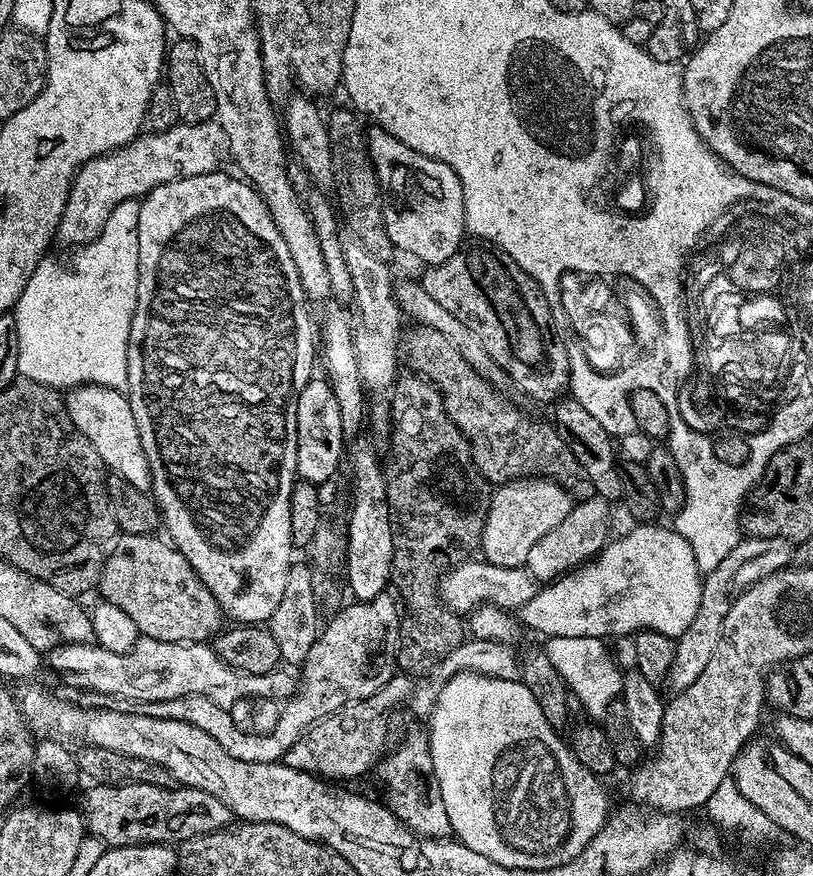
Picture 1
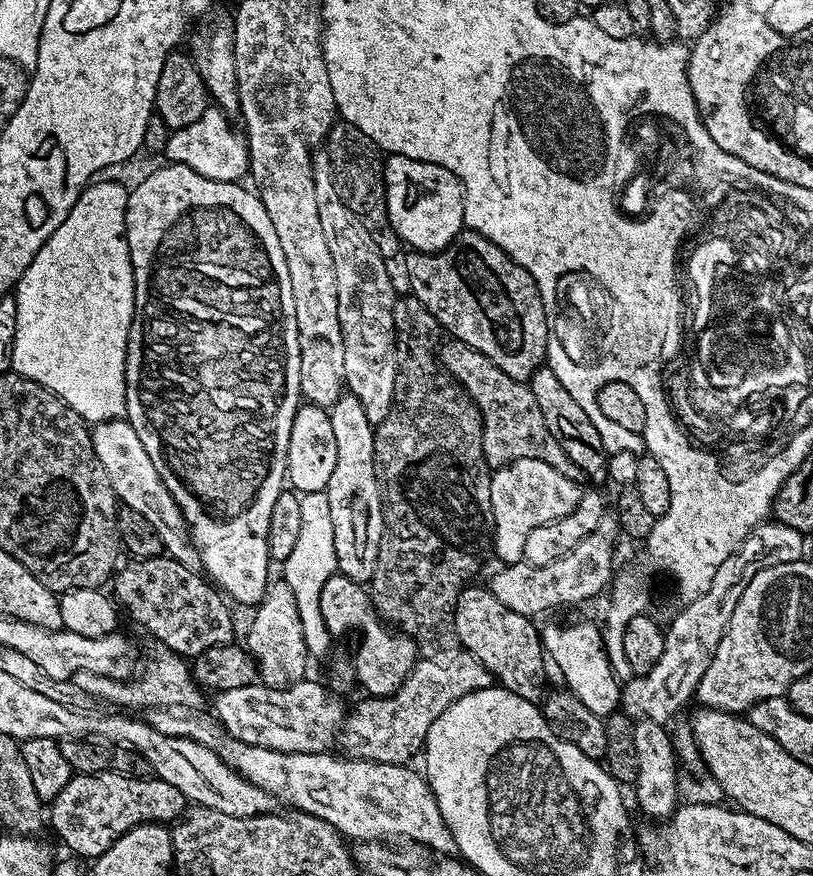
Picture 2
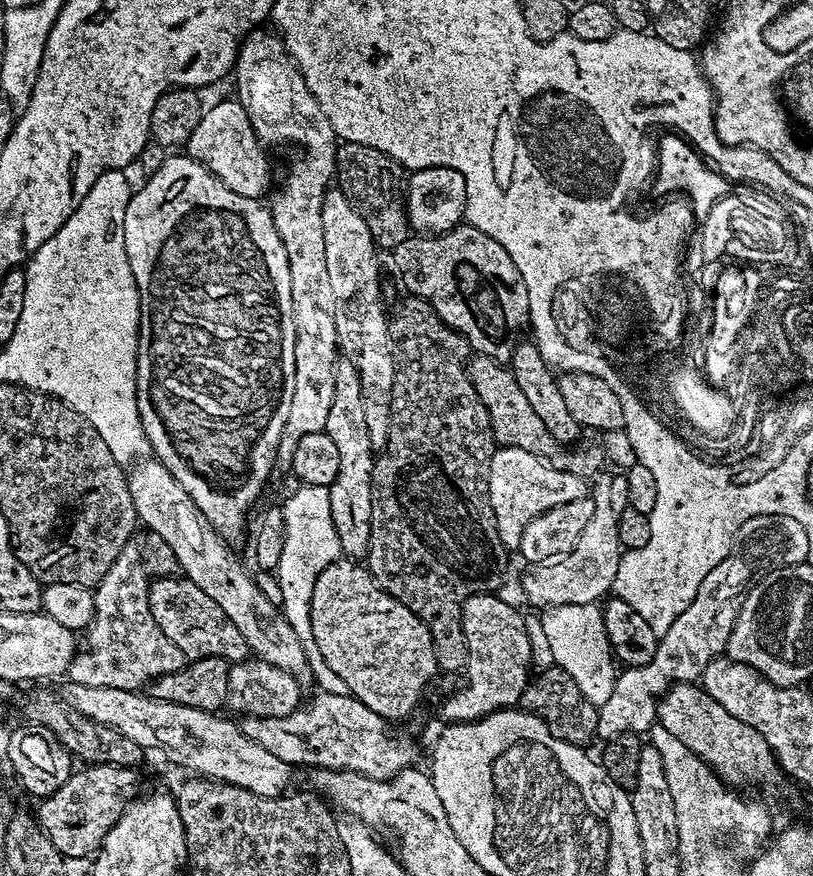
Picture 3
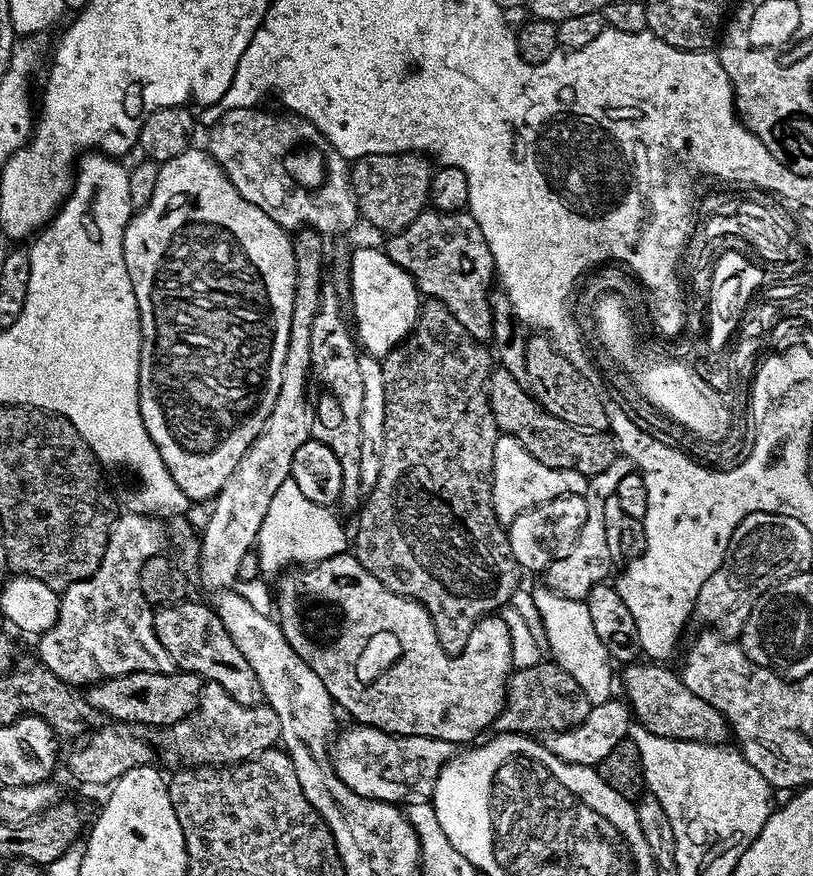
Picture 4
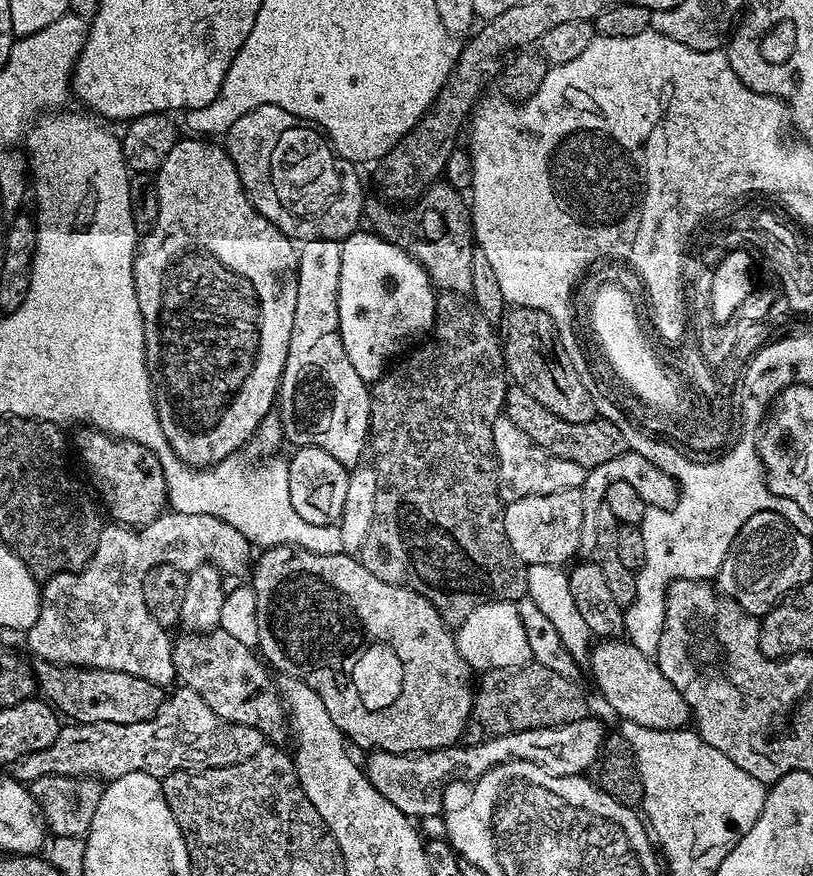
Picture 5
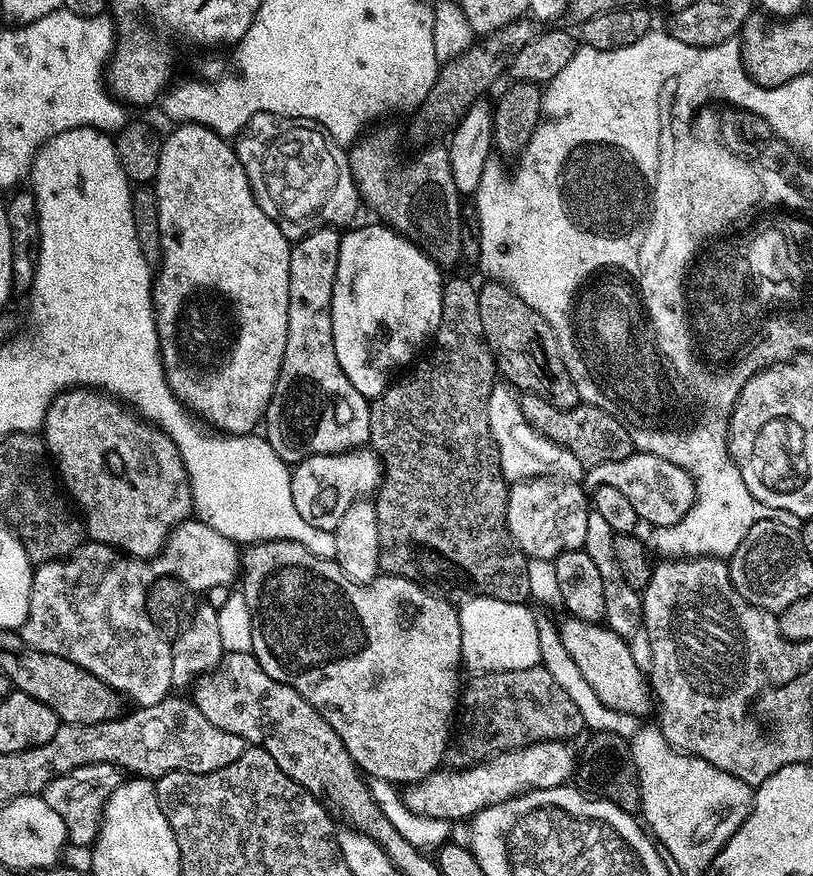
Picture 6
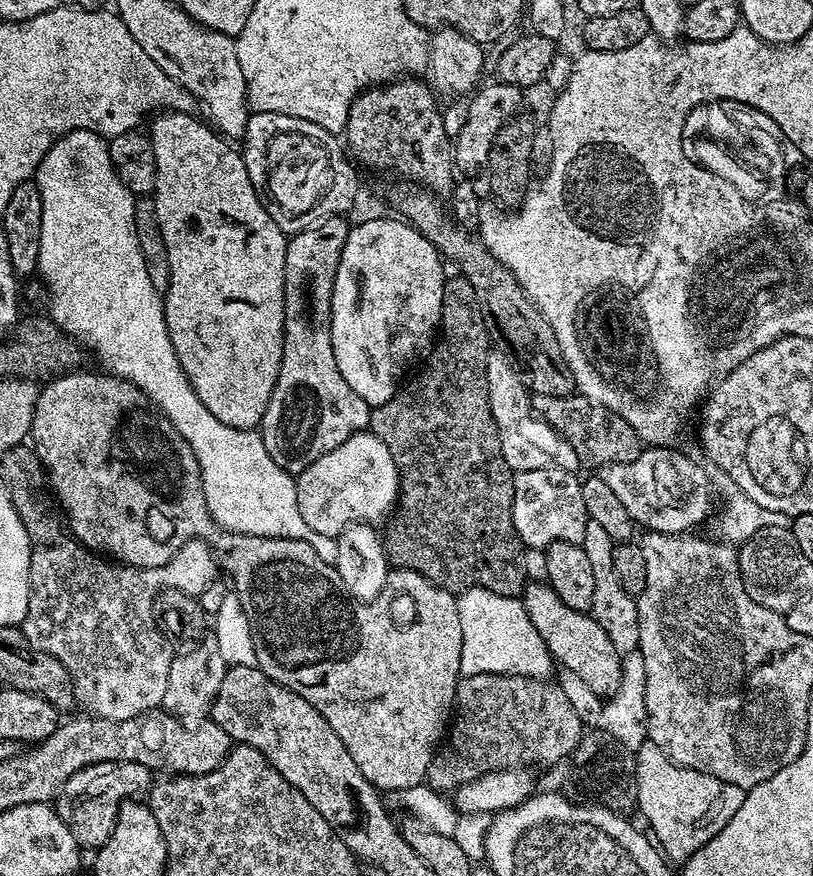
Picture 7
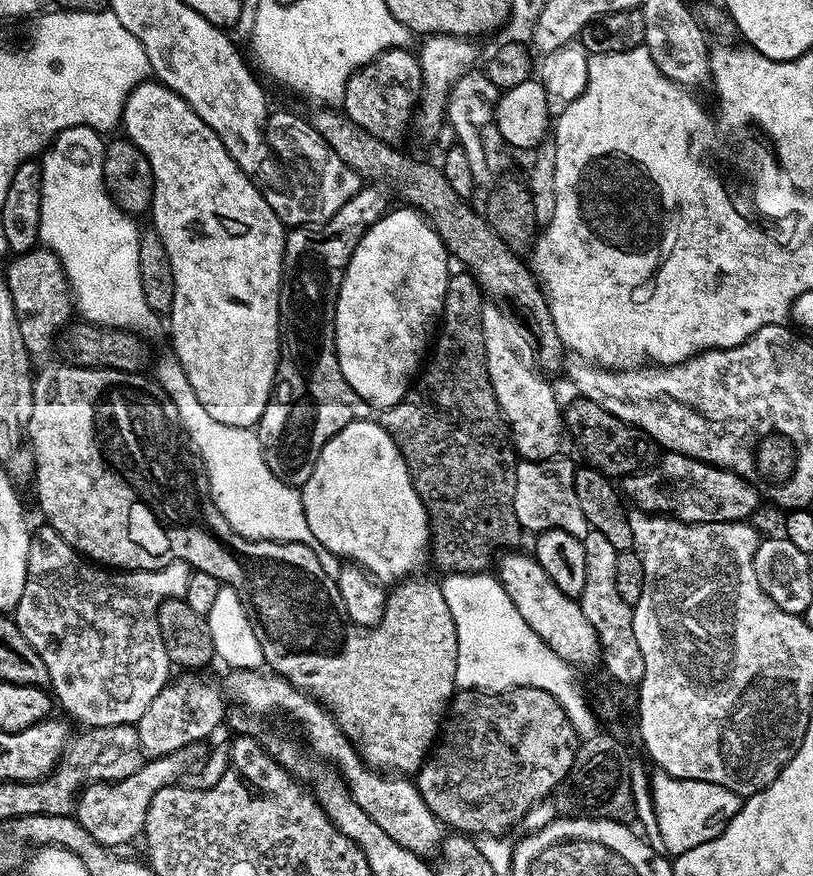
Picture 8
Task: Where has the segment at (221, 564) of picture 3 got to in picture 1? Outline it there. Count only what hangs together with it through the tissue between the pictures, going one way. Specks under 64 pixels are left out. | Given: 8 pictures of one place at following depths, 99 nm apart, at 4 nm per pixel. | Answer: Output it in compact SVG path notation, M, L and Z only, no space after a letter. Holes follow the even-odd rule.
M82 384L67 393L66 407L74 426L90 438L94 450L100 456L100 463L111 473L121 476L139 492L147 493L152 486L152 475L142 450L142 438L134 422L134 410L130 410L127 395L119 388L103 388L100 384Z

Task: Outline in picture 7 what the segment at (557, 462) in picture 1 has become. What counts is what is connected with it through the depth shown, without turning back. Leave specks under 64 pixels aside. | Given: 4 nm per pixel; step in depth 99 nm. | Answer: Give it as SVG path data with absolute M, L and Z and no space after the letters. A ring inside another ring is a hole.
M535 394L532 396L532 410L537 416L541 416L570 446L574 446L574 454L578 454L581 465L588 470L599 470L608 464L621 464L622 462L634 462L642 451L640 436L614 410L606 410L606 406L595 404L587 400L585 396L573 394L570 396L551 396L550 394Z

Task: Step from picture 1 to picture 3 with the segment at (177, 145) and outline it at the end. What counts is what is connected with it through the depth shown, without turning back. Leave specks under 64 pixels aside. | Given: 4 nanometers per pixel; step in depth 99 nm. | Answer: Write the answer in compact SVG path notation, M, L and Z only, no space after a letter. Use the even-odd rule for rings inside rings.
M235 98L220 100L216 105L205 107L204 116L194 126L186 145L186 155L210 170L234 194L242 194L251 200L260 200L268 188L268 156L250 126L246 110ZM265 152L265 153L264 153Z

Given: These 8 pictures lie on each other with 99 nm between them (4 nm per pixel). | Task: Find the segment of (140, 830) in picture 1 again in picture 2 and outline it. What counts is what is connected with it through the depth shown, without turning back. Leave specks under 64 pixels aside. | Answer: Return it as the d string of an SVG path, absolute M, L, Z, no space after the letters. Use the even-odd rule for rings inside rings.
M93 772L73 775L72 781L50 804L50 828L77 857L95 858L118 838L143 824L171 825L186 812L186 801L178 786L159 778L139 780L136 774L123 772ZM185 807L185 808L184 808ZM77 852L77 853L76 853Z

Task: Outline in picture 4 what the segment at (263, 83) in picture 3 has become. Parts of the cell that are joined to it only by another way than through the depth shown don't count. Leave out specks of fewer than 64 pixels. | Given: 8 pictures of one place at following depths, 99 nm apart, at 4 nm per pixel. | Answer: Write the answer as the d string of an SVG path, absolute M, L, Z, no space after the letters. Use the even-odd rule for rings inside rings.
M300 230L295 233L292 241L292 249L294 250L294 258L296 259L296 289L294 290L294 310L290 318L290 338L286 346L286 362L282 362L282 386L278 390L278 402L274 402L274 410L270 410L270 414L266 418L266 426L262 426L262 430L258 434L258 438L250 446L250 450L246 450L246 454L238 462L238 466L234 466L234 474L230 474L230 478L226 482L226 486L222 486L222 490L217 492L214 499L211 501L212 513L208 516L208 521L204 524L204 537L199 537L198 540L198 569L200 568L200 580L206 587L211 590L228 590L237 583L238 566L241 565L241 559L245 557L247 552L253 551L256 536L262 530L262 522L266 518L266 514L270 510L270 502L274 498L274 494L278 494L278 486L282 486L282 482L286 482L292 475L292 463L294 462L294 454L298 454L298 446L302 446L312 434L312 418L314 415L313 409L310 407L308 396L308 380L310 384L310 326L314 326L314 314L318 314L320 309L320 298L322 295L322 287L320 288L320 271L324 268L324 244L320 233L311 230Z

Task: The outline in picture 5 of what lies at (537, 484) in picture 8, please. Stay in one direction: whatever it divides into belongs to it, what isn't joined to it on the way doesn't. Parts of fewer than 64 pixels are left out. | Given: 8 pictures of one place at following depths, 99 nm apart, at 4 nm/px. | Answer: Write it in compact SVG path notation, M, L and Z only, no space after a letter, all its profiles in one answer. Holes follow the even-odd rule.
M581 489L558 490L554 494L530 494L526 498L507 501L504 509L506 538L519 560L525 565L559 564L567 565L579 553L582 538L582 518L584 517L584 494Z

